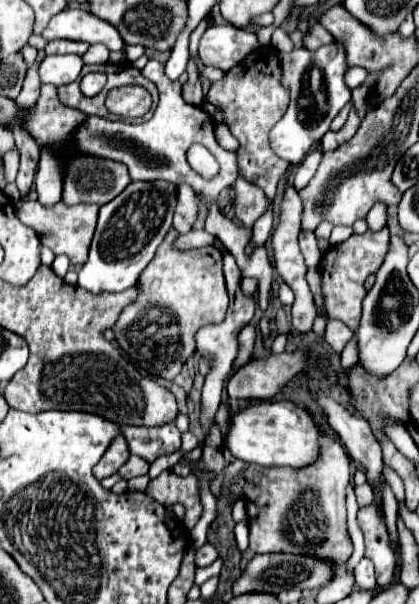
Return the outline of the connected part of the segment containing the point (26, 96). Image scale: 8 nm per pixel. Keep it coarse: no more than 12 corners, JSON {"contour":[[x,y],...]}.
{"contour":[[44,51],[38,61],[30,67],[24,87],[16,97],[20,109],[32,109],[40,97],[38,65]]}

